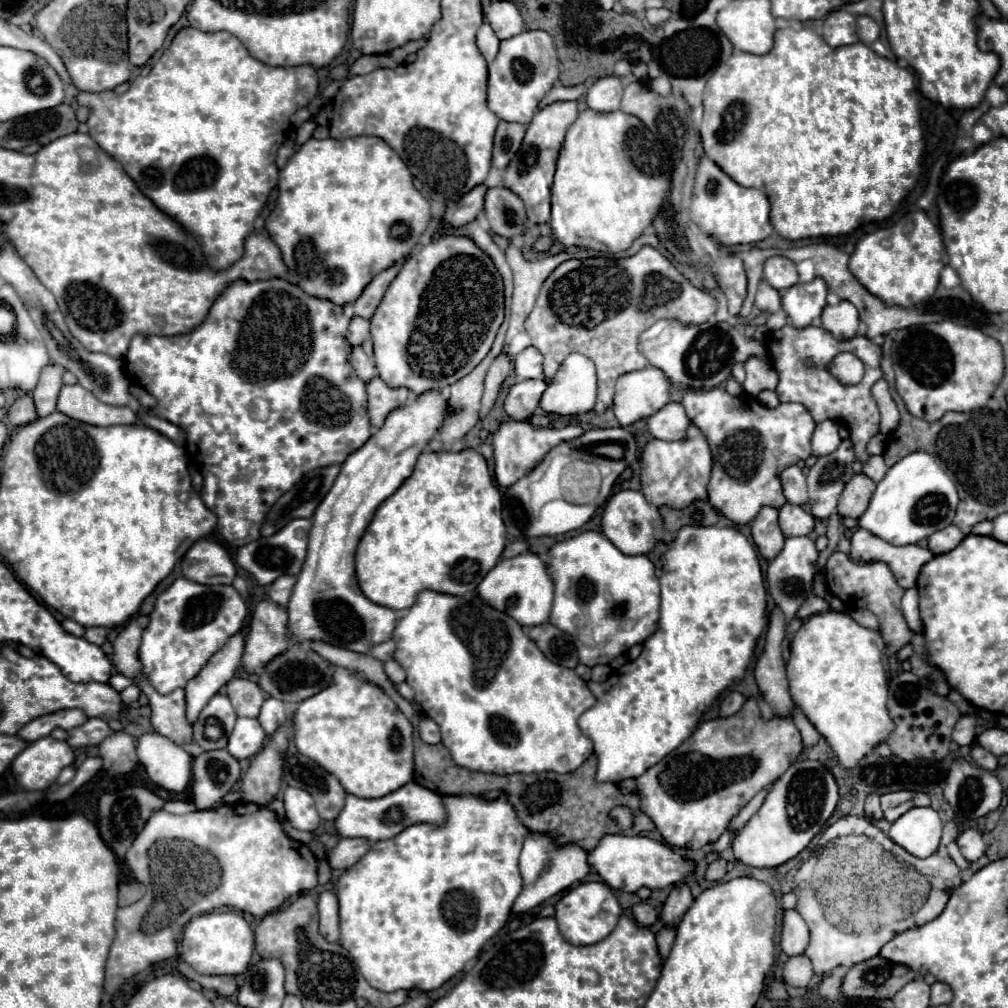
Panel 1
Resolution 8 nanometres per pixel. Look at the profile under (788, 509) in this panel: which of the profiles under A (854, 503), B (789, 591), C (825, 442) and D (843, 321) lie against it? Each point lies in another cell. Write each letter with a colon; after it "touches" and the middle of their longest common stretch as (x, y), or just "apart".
A: apart
B: touches (798, 536)
C: apart
D: apart

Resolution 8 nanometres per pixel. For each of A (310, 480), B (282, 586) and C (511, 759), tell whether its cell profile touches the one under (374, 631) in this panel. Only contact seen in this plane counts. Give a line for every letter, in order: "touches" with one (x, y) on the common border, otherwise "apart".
A: touches (327, 492)
B: touches (291, 591)
C: touches (395, 627)

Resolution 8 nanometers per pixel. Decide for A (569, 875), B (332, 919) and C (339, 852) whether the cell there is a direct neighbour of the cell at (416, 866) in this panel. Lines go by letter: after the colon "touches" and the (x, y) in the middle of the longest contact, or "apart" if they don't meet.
A: touches (520, 874)
B: touches (338, 914)
C: touches (360, 858)

